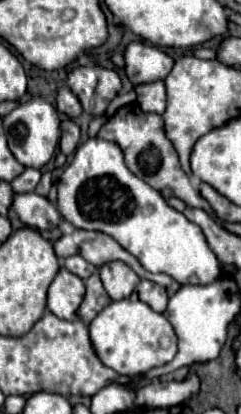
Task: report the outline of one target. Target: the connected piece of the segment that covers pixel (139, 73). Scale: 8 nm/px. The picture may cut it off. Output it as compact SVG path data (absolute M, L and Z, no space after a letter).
M129 43L125 53L125 73L133 85L165 79L173 67L173 59L147 43Z

